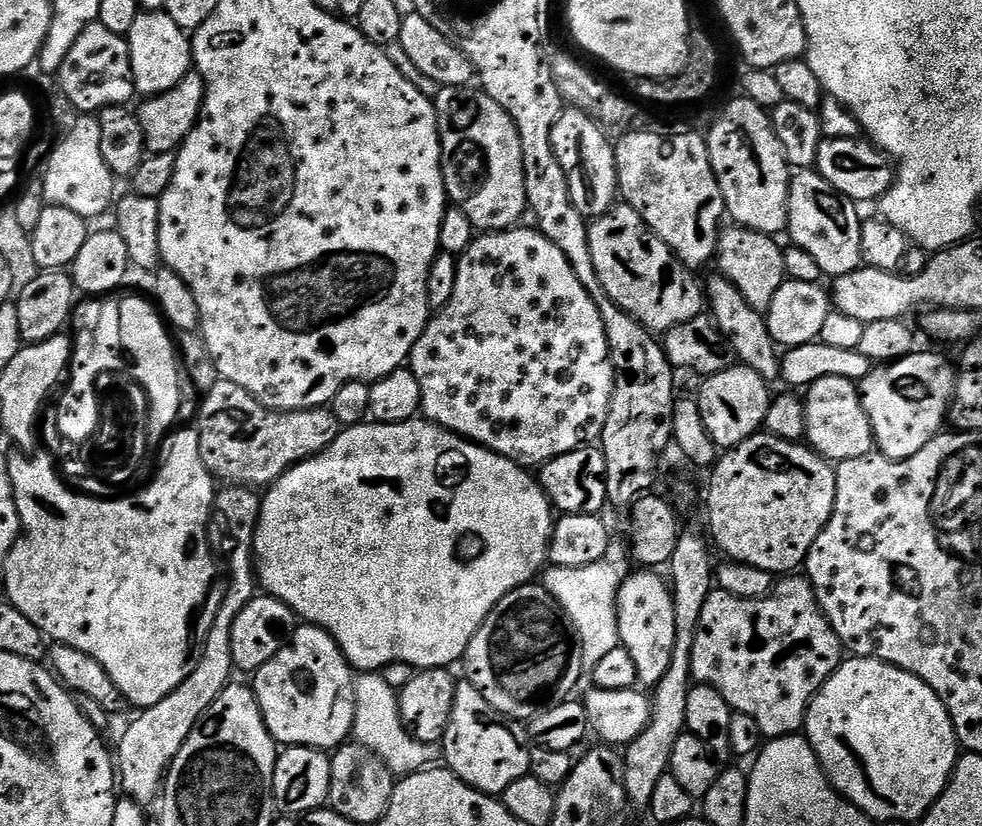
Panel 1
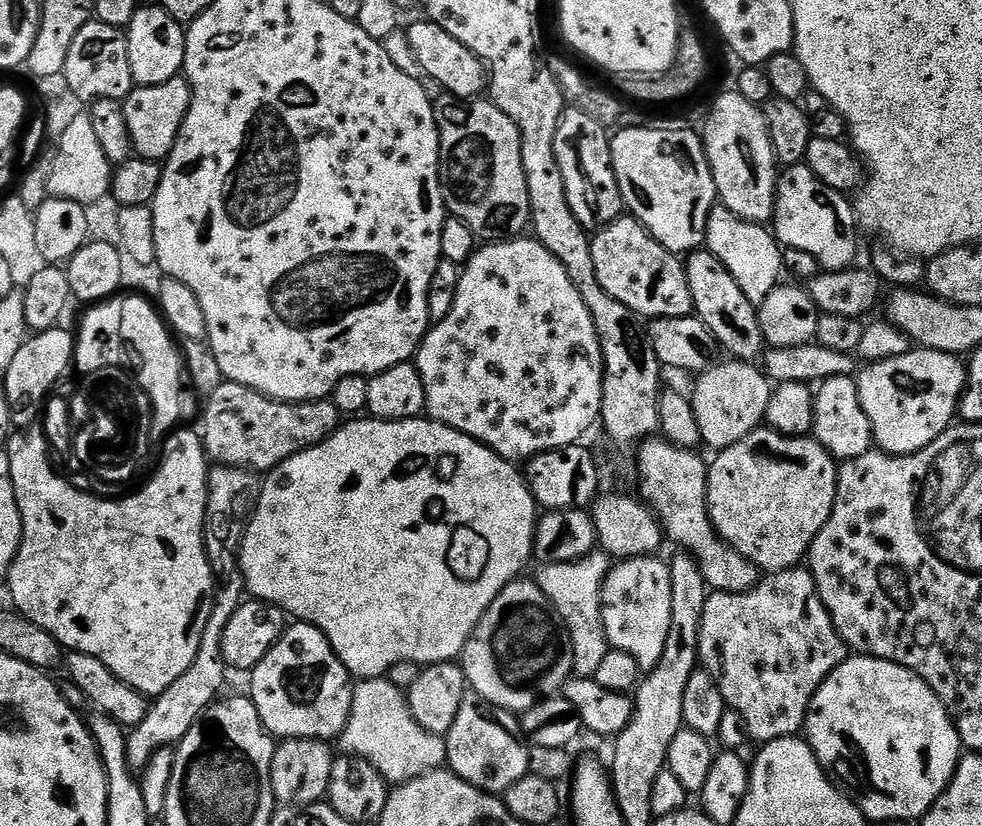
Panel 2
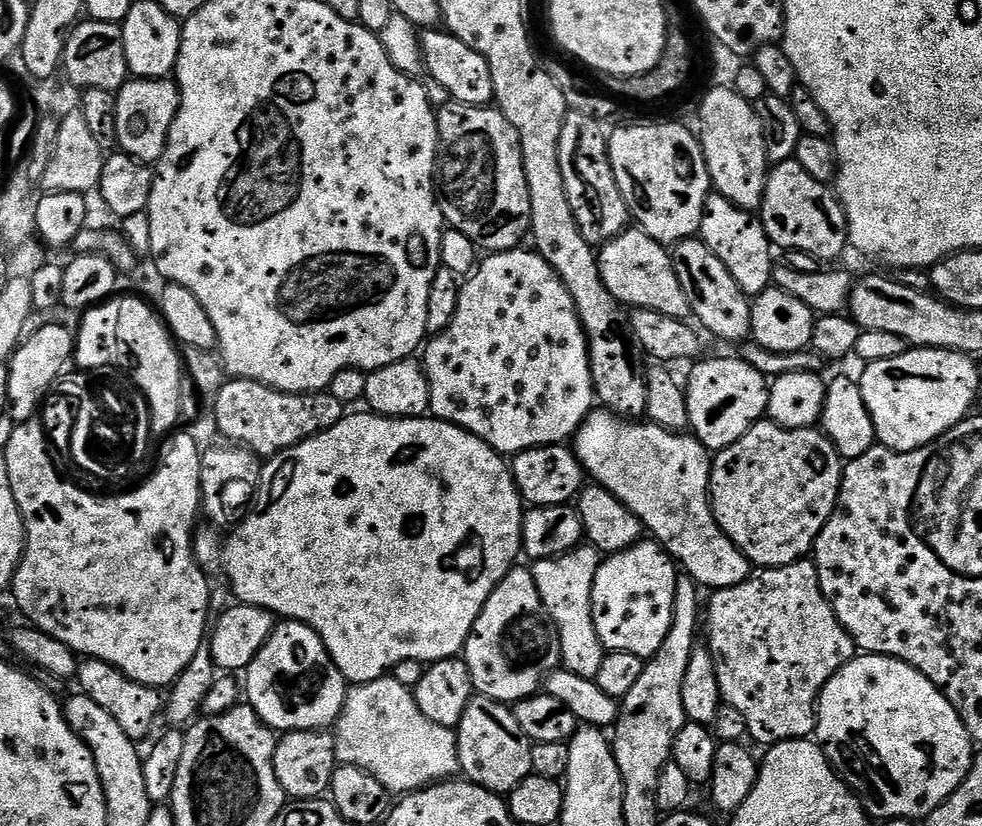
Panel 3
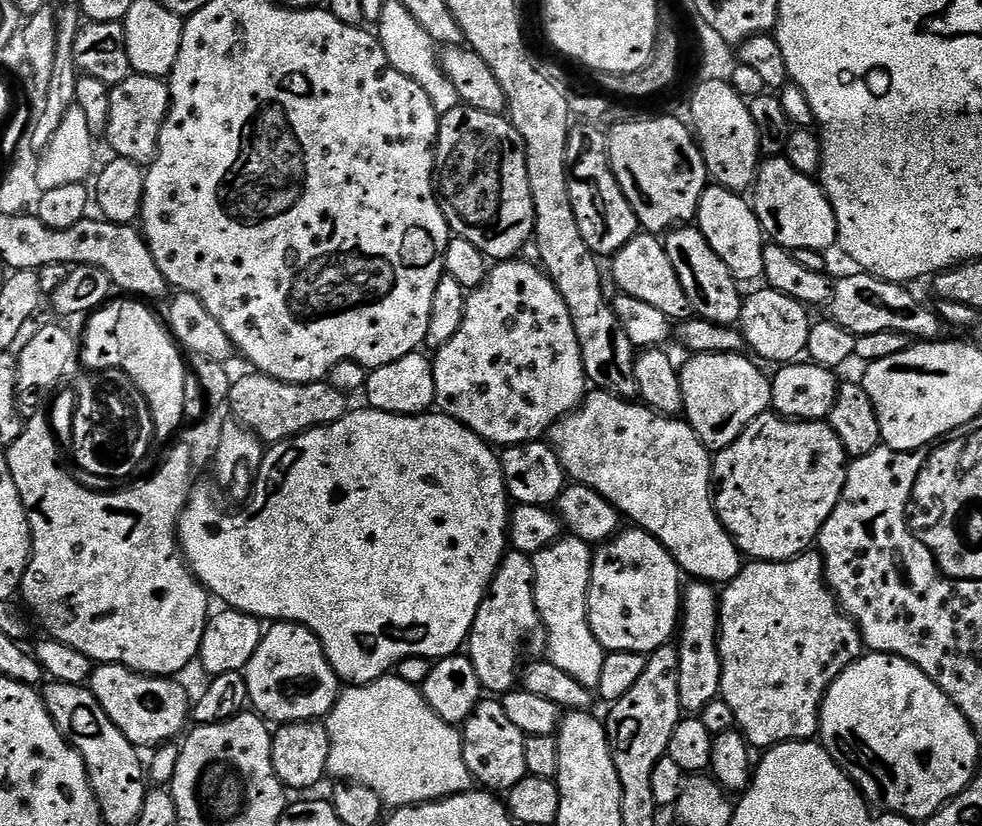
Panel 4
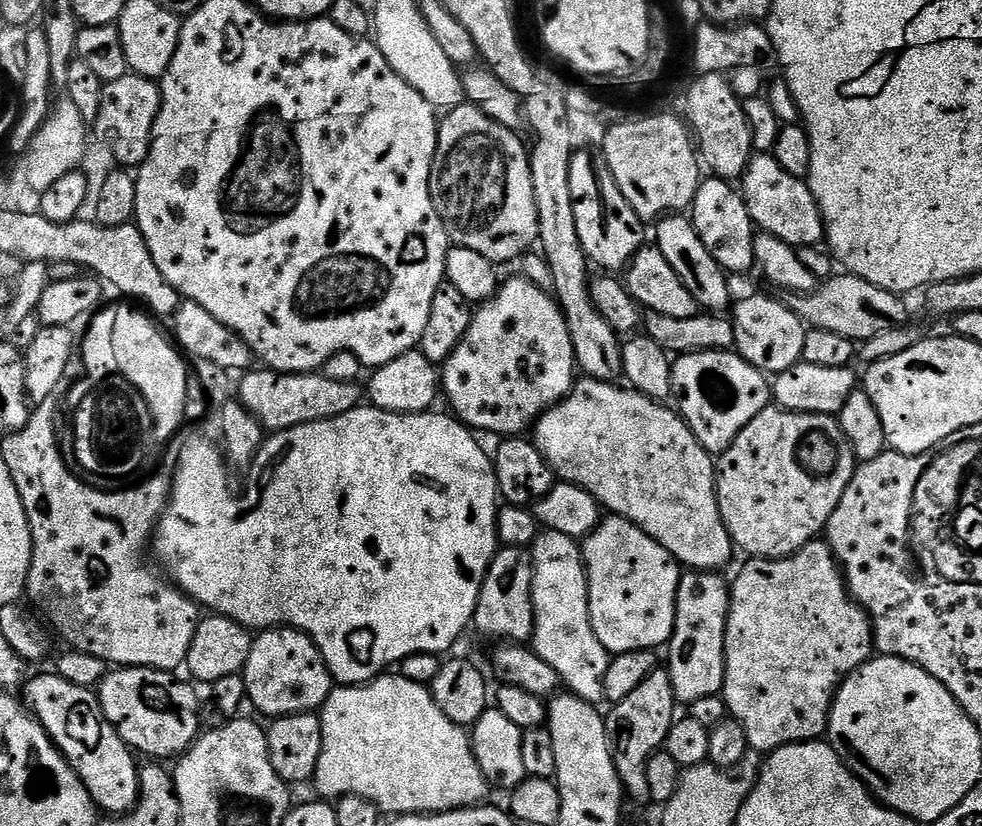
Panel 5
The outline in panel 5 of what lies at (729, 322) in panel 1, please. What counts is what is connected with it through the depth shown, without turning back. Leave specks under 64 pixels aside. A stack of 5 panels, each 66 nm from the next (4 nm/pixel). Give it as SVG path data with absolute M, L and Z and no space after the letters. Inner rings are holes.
M669 214L655 221L654 228L656 228L654 247L662 250L662 258L666 258L674 274L682 278L682 286L686 286L686 290L694 294L696 305L712 314L723 313L723 308L729 307L729 273L725 272L722 266L718 266L718 262L714 262L710 250L706 250L706 245L702 243L702 238L698 238L698 230L694 230L691 219L684 214Z

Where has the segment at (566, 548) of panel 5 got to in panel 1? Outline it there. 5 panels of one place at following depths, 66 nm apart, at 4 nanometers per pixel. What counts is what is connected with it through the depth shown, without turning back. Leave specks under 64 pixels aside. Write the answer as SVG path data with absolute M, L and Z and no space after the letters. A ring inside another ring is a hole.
M605 558L590 566L549 567L542 576L544 589L560 603L560 608L564 612L564 619L568 621L576 637L584 667L588 670L598 666L598 662L602 662L602 658L606 658L606 654L610 654L610 650L621 647L616 618L616 594L620 589L622 572L619 572L610 561L611 559Z

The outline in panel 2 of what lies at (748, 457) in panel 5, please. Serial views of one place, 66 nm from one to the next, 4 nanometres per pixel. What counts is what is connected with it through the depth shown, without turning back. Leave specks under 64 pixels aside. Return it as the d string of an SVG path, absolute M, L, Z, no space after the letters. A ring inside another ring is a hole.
M767 426L757 428L734 446L719 449L713 456L716 457L708 464L708 516L716 527L716 533L738 554L742 554L751 564L755 564L761 570L767 570L769 573L782 572L786 568L799 565L807 557L814 538L822 530L822 526L832 513L832 507L836 501L837 461L832 459L832 455L816 439L808 436L784 436L781 432L775 432Z

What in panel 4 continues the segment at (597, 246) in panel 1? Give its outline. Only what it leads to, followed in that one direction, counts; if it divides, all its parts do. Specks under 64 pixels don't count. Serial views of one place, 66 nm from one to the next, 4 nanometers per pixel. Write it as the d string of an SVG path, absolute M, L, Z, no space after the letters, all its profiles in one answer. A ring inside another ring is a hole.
M637 234L633 240L628 242L626 246L622 248L620 252L617 252L615 256L611 257L610 264L612 264L612 276L610 272L610 280L617 284L619 291L625 296L630 298L638 298L638 302L650 302L650 306L654 306L657 310L662 310L662 314L666 314L668 319L673 322L681 322L689 319L692 307L690 302L686 298L686 290L682 290L682 282L678 282L678 274L674 274L674 265L670 263L670 258L666 258L666 250L664 249L663 243L655 235L652 234Z

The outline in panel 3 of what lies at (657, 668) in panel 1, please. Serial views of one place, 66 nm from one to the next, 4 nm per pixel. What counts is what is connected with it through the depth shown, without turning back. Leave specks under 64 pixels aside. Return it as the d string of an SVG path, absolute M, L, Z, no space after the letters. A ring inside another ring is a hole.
M641 539L626 550L605 555L600 561L600 569L594 578L592 587L592 617L594 630L601 644L608 652L638 654L645 658L653 656L666 639L666 630L670 630L672 611L674 610L674 590L678 565L659 544L651 539Z

